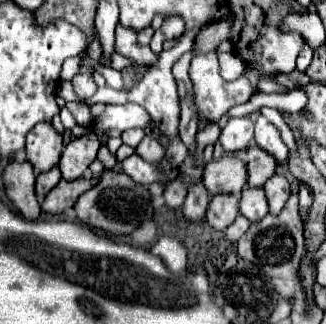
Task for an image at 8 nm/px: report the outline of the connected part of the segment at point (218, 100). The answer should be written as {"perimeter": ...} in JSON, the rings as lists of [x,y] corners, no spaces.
{"perimeter":[[[216,52],[194,56],[190,64],[190,80],[194,84],[194,102],[198,112],[212,120],[218,120],[236,104],[248,102],[254,92],[244,76],[234,82],[220,78]]]}

